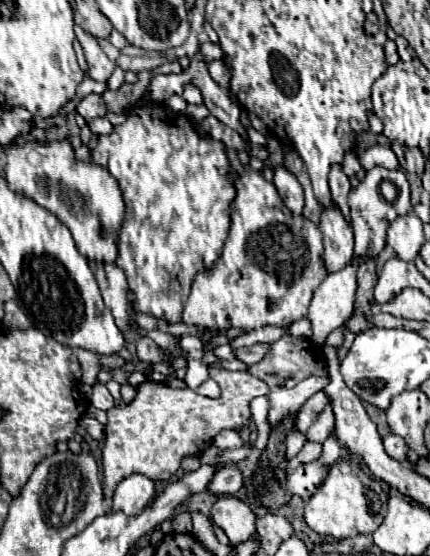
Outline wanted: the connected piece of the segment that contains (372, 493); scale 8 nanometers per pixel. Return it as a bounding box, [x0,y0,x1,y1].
[305,458,387,540]

